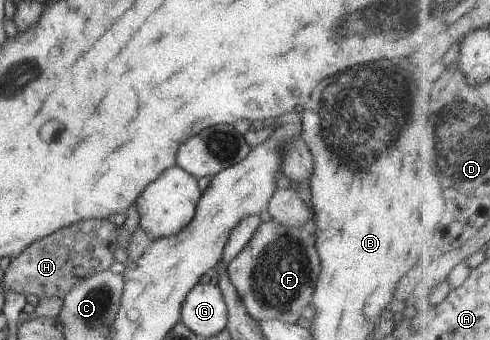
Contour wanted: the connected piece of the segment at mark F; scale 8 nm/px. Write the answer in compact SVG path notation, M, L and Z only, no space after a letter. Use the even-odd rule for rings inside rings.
M314 220L293 228L262 221L246 247L228 263L228 279L238 291L248 315L257 322L266 319L298 324L300 311L310 303L314 281L320 273L320 257L316 251Z

